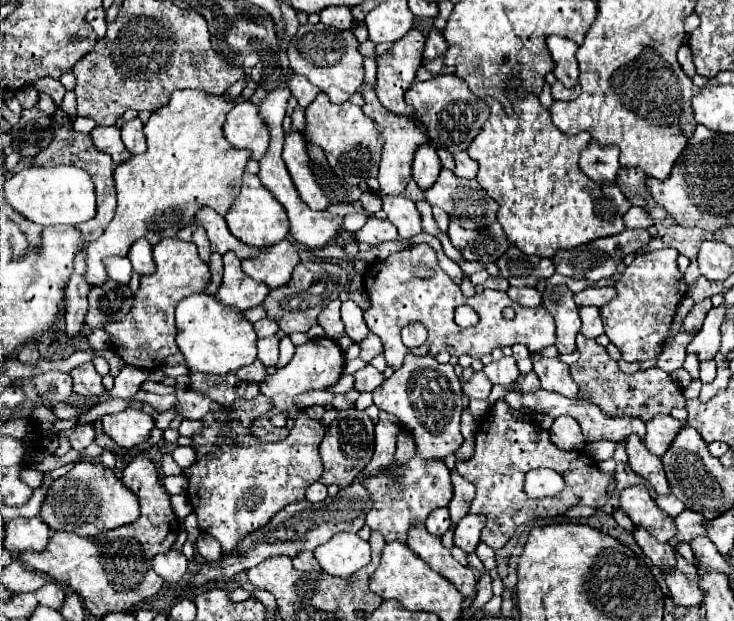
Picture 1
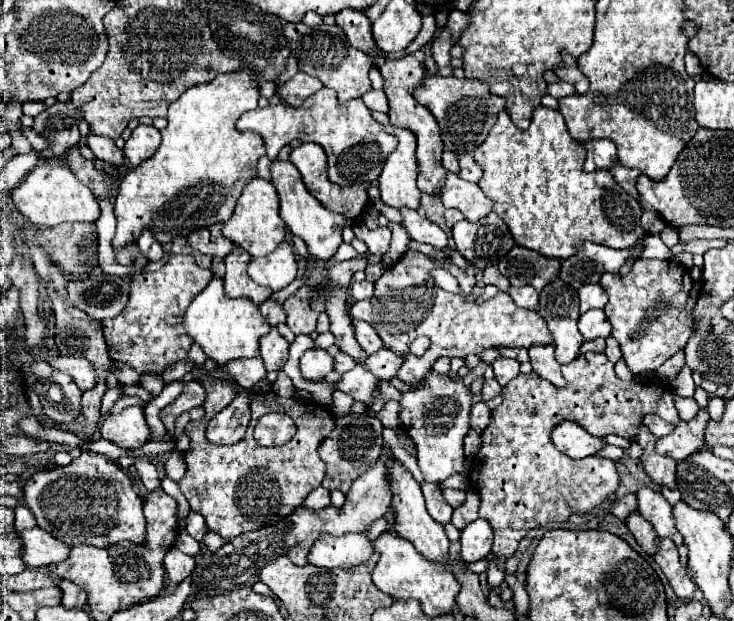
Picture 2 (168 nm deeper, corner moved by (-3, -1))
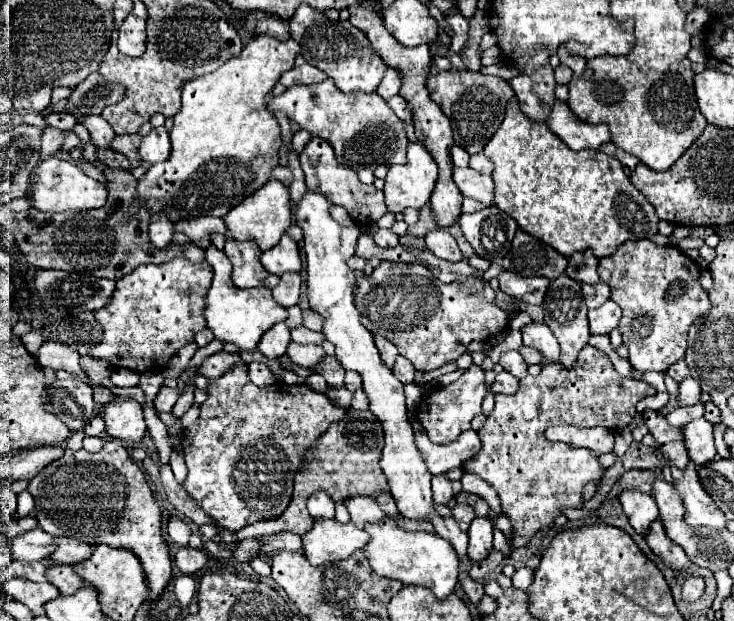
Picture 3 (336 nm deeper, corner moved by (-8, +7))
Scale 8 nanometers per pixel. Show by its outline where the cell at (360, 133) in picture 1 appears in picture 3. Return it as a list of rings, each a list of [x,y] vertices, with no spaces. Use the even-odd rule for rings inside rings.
[[[326,78],[320,84],[288,88],[282,96],[274,96],[272,102],[266,104],[266,110],[272,114],[282,112],[312,136],[324,138],[334,148],[336,160],[346,168],[358,170],[360,166],[392,166],[406,162],[408,138],[404,122],[376,92],[344,94],[330,78]]]

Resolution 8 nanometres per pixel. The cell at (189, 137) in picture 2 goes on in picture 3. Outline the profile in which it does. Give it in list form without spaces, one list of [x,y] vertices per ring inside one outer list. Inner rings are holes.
[[[266,34],[256,36],[248,46],[242,48],[240,56],[228,60],[218,70],[204,74],[202,78],[190,80],[182,88],[182,108],[174,116],[174,128],[170,130],[170,158],[160,164],[152,164],[138,180],[136,198],[132,208],[128,208],[128,216],[136,216],[136,210],[144,206],[152,214],[164,212],[172,222],[196,216],[222,218],[232,210],[232,206],[240,204],[246,196],[264,186],[270,178],[270,170],[278,166],[278,148],[282,142],[276,118],[264,110],[264,94],[274,88],[282,72],[294,66],[298,50],[300,48],[292,38],[278,42]]]

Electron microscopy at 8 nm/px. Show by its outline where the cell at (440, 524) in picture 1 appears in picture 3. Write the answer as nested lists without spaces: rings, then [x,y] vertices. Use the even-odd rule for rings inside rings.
[[[444,474],[432,476],[432,492],[434,492],[434,502],[436,504],[444,504],[444,506],[448,506],[452,496],[454,496],[450,480]]]

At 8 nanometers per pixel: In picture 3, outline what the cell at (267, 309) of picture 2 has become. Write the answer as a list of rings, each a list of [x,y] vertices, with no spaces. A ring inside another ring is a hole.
[[[284,274],[280,278],[280,284],[272,290],[272,298],[284,308],[298,304],[298,296],[300,296],[300,274]]]

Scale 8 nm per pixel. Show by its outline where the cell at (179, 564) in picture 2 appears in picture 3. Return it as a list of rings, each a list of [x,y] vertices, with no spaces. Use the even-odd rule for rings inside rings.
[[[182,546],[178,548],[176,556],[174,556],[174,562],[176,562],[176,568],[182,572],[182,574],[194,574],[198,572],[200,568],[204,568],[206,564],[206,554],[204,550],[194,550],[190,546]]]

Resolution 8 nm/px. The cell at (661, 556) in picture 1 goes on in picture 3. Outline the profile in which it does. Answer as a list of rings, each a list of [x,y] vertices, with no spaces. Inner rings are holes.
[[[624,490],[620,494],[620,504],[622,504],[632,528],[640,536],[646,536],[650,524],[658,518],[658,508],[656,508],[654,498],[650,494],[642,494],[640,490]]]

